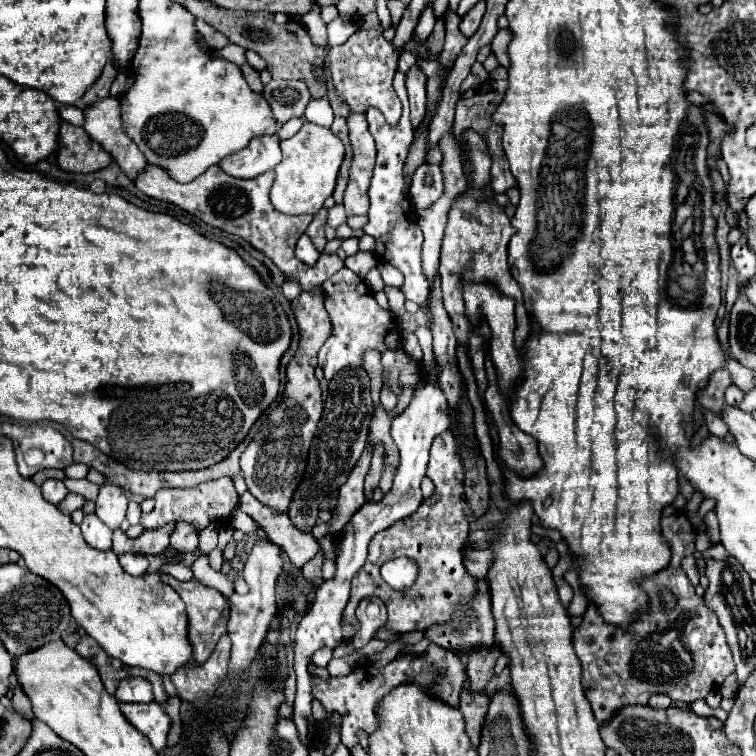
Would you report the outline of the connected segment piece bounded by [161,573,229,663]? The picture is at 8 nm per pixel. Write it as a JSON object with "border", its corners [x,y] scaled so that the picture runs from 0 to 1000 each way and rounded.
{"border":[[[213,758],[213,769],[226,774],[239,787],[239,792],[250,800],[250,851],[255,856],[255,874],[258,877],[271,877],[276,872],[276,866],[282,864],[282,856],[287,853],[290,843],[300,835],[303,795],[287,779],[271,776],[258,766],[237,769],[237,766],[226,763],[224,758]]]}

